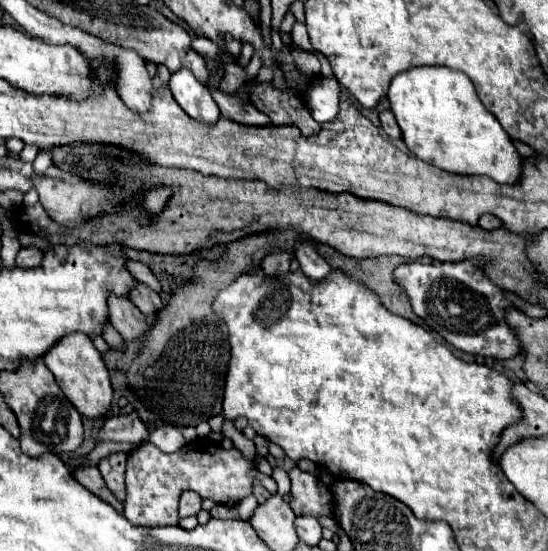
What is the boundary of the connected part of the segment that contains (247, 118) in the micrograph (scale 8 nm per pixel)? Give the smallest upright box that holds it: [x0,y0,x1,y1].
[212,90,270,126]

